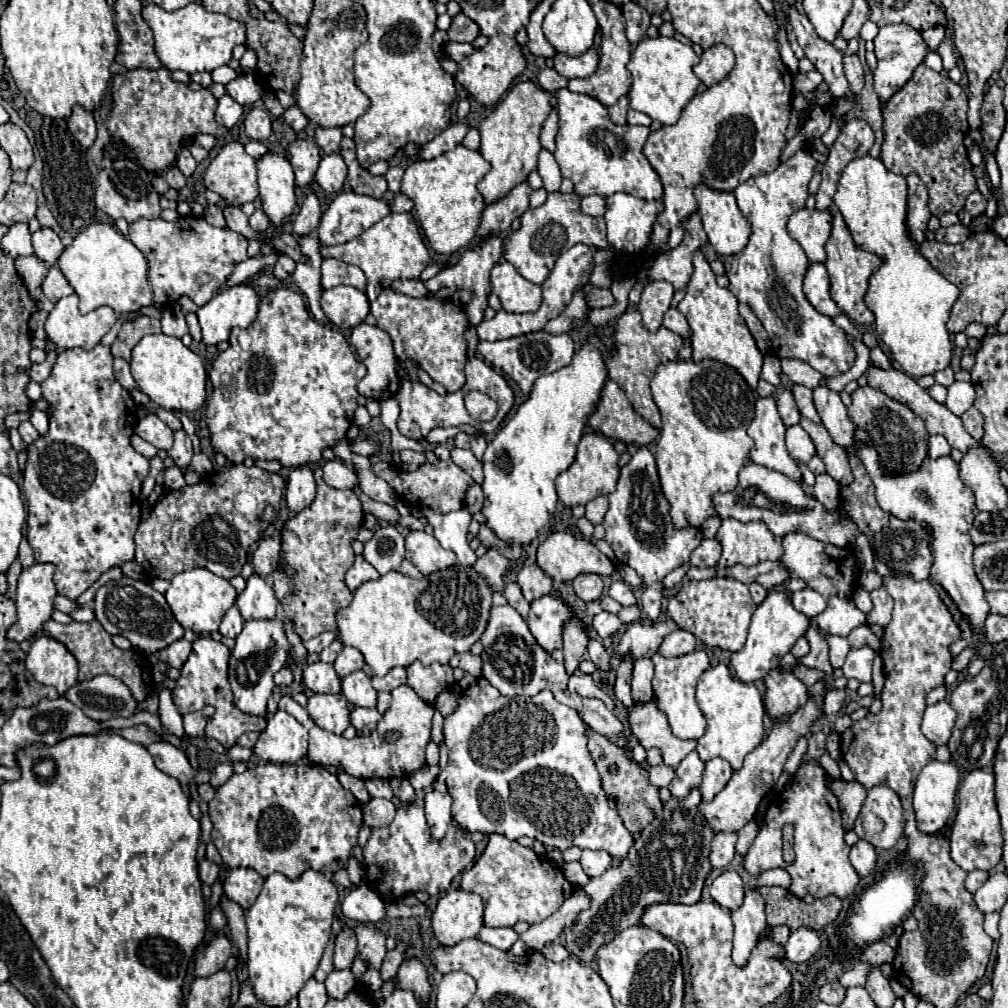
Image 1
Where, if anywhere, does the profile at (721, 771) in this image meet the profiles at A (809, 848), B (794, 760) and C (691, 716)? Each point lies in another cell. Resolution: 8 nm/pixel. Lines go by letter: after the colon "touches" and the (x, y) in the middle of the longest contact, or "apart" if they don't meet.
A: apart
B: apart
C: apart

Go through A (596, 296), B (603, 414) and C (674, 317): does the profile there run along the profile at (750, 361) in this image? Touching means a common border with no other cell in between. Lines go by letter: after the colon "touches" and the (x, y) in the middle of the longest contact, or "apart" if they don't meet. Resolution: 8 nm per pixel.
A: apart
B: apart
C: touches (689, 329)

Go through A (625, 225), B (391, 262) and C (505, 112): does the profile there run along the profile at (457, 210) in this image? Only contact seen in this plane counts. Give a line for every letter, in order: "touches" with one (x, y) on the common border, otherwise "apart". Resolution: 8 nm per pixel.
A: apart
B: touches (421, 232)
C: touches (483, 176)

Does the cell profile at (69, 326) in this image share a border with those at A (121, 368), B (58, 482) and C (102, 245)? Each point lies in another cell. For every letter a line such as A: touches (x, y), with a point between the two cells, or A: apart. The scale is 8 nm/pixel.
A: apart
B: touches (79, 347)
C: touches (94, 308)

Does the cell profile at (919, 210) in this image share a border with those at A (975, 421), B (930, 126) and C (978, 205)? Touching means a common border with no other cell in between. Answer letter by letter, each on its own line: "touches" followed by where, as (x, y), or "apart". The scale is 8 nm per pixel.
A: apart
B: touches (925, 188)
C: apart

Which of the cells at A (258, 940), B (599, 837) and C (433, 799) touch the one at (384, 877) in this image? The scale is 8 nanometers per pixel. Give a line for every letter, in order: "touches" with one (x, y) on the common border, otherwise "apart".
A: apart
B: touches (459, 825)
C: touches (429, 827)

